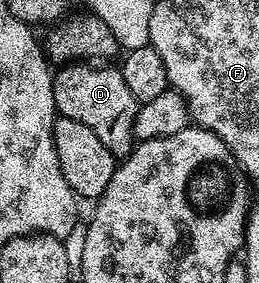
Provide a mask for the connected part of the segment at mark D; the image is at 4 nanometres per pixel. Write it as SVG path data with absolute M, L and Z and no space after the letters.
M87 62L63 64L54 71L51 83L56 111L62 117L85 124L96 134L97 140L101 140L101 144L109 148L109 152L116 160L122 160L136 145L133 124L141 104L125 85L122 69L118 65L111 65L115 64Z

